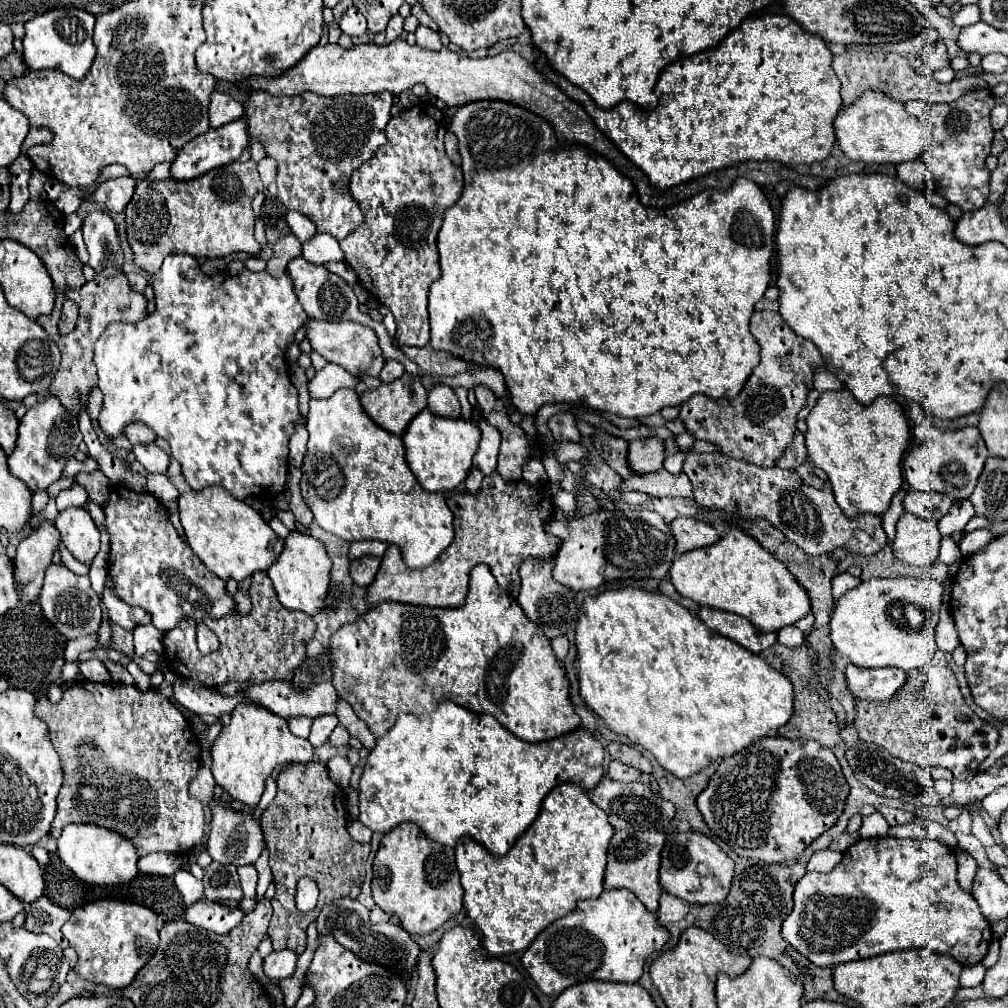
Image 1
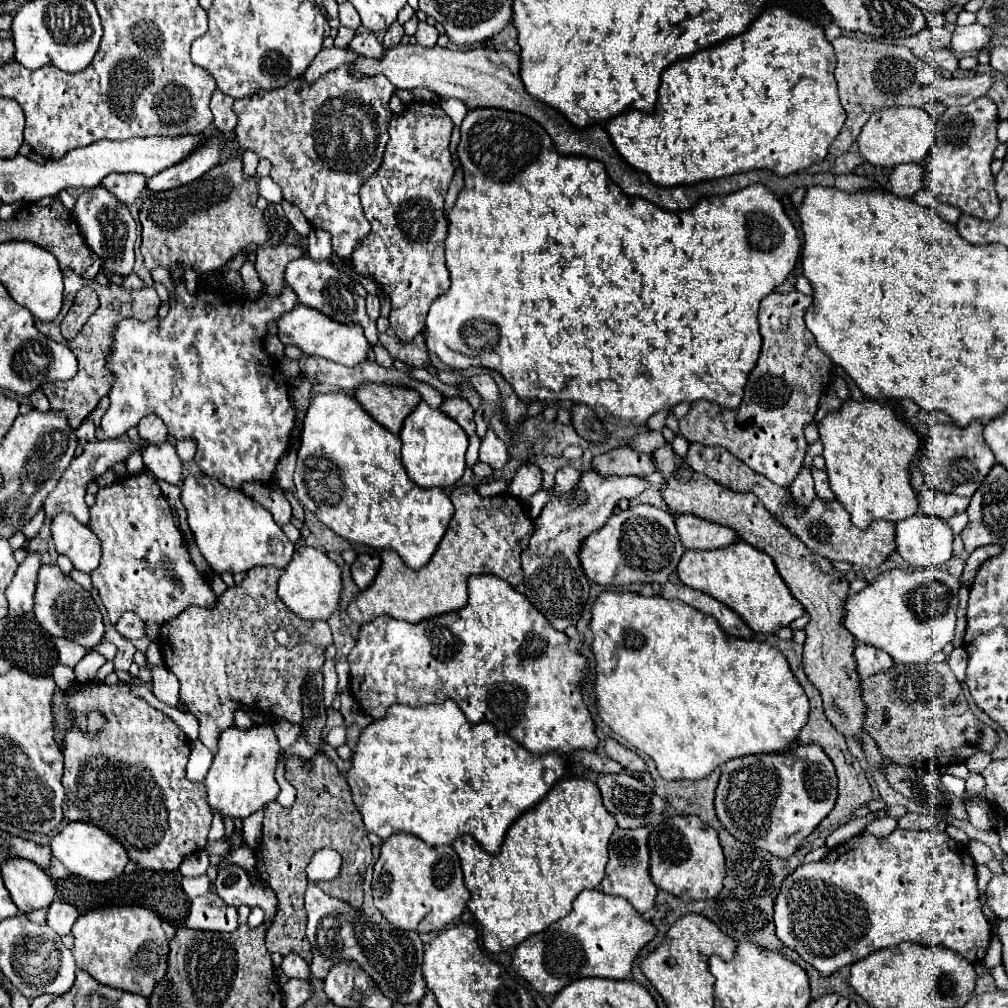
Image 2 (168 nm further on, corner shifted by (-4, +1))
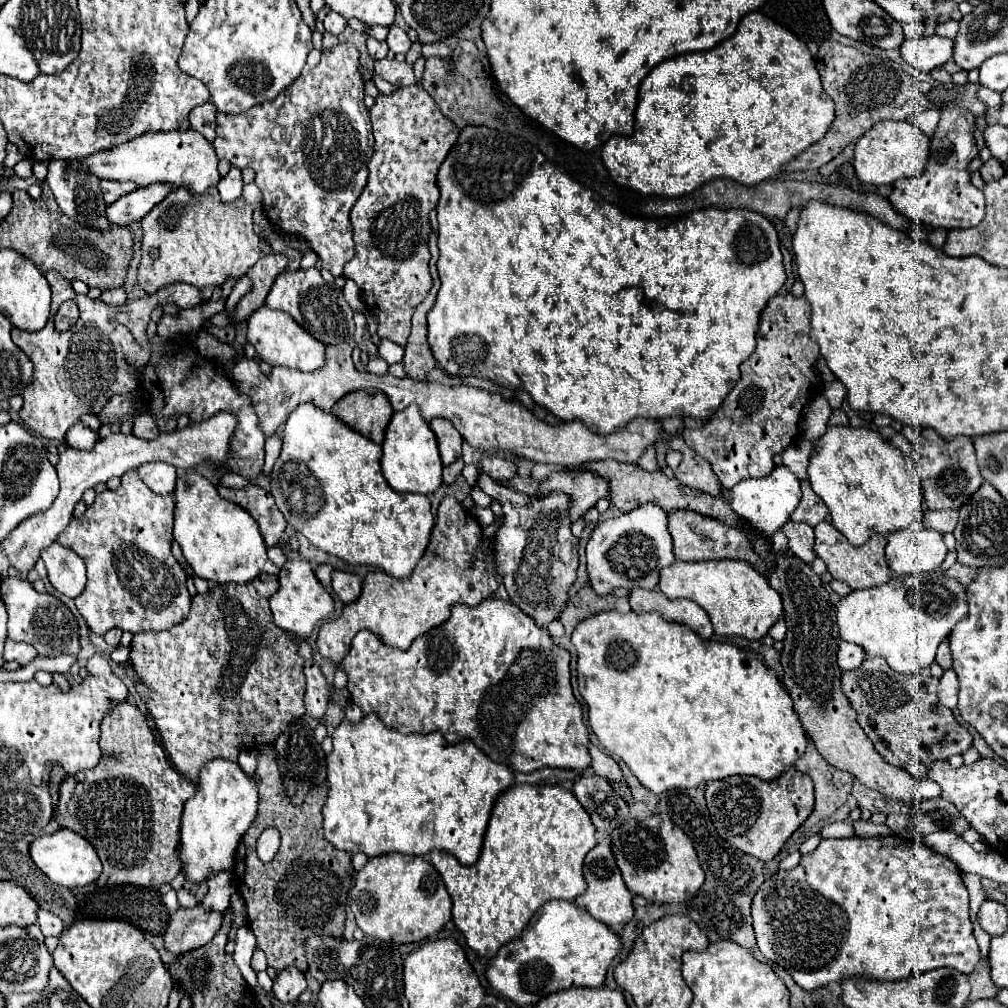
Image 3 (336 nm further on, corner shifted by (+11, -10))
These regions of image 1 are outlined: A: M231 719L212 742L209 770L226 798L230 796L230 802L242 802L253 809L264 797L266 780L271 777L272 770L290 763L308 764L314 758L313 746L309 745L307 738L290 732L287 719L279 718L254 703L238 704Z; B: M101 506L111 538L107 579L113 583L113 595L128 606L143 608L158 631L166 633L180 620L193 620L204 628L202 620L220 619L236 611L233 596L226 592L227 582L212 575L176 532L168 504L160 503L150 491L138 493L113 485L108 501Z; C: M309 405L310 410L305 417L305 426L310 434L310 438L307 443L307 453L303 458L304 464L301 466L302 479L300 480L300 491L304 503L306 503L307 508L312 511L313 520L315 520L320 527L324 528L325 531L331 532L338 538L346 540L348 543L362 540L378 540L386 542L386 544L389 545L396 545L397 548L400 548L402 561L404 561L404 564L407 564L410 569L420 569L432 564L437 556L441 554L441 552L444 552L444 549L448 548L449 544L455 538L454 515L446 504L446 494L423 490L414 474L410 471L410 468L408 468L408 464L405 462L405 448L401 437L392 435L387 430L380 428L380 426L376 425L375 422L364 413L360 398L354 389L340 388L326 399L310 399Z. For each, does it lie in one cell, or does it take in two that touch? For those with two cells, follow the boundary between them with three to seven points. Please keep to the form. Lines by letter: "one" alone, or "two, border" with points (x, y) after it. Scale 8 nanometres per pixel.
A: one
B: one
C: one

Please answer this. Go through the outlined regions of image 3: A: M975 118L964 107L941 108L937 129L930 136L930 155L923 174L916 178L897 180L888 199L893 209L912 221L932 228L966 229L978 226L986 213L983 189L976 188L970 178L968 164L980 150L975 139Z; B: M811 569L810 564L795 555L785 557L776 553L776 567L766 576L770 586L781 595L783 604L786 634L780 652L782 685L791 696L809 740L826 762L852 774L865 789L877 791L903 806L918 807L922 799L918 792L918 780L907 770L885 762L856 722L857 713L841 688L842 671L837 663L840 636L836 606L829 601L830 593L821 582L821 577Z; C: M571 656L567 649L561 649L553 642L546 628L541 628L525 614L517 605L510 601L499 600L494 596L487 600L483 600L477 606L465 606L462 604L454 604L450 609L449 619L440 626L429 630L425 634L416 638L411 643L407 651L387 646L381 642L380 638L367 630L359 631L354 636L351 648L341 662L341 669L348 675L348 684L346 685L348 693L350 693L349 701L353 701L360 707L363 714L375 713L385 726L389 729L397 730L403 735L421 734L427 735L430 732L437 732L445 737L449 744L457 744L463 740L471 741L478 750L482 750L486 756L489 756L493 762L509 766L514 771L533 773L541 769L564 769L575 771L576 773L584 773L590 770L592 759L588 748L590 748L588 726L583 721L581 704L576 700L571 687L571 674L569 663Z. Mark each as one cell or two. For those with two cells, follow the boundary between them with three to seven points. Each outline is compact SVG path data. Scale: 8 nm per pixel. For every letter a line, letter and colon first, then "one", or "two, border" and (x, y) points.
A: one
B: one
C: one

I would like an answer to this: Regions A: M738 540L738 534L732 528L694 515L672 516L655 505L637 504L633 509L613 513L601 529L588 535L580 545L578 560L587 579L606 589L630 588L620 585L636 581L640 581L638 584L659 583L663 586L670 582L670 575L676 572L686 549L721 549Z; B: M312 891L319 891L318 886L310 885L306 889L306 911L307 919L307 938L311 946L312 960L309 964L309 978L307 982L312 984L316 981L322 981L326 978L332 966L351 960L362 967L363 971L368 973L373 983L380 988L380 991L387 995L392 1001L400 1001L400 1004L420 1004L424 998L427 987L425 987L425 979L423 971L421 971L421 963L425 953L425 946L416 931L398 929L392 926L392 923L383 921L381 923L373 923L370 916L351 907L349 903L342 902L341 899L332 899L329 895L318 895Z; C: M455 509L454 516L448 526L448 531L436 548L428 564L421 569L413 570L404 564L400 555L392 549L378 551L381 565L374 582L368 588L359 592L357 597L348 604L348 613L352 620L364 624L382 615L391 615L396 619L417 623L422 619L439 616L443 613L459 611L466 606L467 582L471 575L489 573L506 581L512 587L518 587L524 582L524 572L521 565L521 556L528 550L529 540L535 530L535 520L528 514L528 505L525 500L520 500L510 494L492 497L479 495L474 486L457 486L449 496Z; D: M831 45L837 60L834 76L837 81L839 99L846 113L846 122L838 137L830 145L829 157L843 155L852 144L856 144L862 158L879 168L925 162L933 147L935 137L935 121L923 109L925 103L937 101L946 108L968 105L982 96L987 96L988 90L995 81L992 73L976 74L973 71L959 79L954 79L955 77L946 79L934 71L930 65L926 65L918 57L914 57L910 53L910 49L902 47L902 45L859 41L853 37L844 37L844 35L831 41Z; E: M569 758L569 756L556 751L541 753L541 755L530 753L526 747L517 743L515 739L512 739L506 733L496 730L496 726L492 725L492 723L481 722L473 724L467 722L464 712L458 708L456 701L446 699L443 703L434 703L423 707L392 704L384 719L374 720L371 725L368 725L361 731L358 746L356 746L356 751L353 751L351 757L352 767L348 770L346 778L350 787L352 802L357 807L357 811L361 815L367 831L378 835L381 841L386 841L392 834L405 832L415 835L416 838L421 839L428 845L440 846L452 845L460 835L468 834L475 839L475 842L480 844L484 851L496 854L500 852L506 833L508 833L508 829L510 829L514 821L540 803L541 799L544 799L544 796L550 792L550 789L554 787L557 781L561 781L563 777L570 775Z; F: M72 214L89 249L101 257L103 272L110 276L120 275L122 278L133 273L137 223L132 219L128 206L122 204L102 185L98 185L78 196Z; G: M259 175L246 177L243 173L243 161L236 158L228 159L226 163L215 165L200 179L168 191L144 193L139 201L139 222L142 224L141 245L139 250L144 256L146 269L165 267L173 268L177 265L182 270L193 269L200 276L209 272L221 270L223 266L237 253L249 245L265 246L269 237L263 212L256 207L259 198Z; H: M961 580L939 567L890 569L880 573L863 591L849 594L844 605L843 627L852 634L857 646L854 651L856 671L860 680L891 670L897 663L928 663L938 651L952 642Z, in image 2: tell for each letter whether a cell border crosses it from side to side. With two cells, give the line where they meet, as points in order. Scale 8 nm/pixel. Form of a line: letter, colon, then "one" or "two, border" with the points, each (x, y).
A: two, border (675, 516), (676, 532), (681, 545), (685, 549)
B: one
C: one
D: two, border (922, 107), (883, 106), (876, 110), (863, 124), (855, 138), (855, 143)
E: one
F: one
G: one
H: two, border (857, 644), (866, 643), (883, 650), (895, 661)

